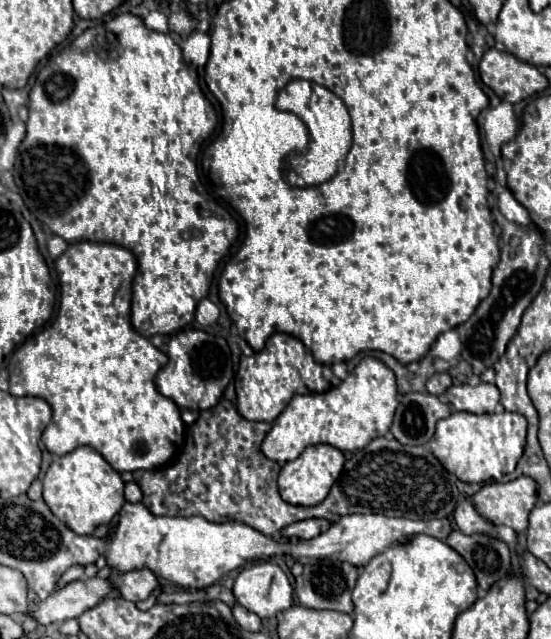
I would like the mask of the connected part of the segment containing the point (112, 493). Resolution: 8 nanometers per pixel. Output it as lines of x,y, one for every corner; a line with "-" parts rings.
78,447
72,453
54,459
42,483
44,503
78,535
90,535
98,525
108,525
126,501
120,473
114,471
92,447

